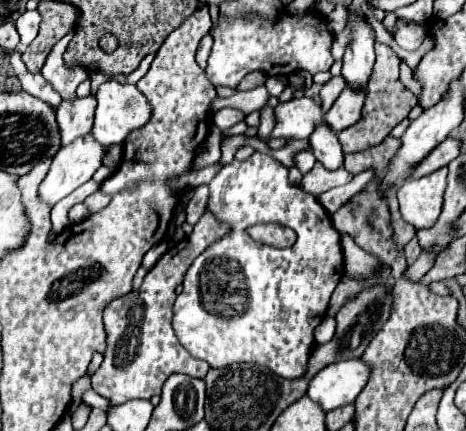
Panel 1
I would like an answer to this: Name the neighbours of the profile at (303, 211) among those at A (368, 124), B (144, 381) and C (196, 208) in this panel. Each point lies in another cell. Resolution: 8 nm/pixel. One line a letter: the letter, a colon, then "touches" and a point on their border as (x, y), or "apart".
A: apart
B: touches (209, 244)
C: touches (207, 196)

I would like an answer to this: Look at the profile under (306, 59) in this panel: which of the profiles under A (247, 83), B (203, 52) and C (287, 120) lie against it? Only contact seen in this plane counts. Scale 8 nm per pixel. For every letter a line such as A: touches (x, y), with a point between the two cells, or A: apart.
A: touches (250, 72)
B: touches (211, 48)
C: apart

